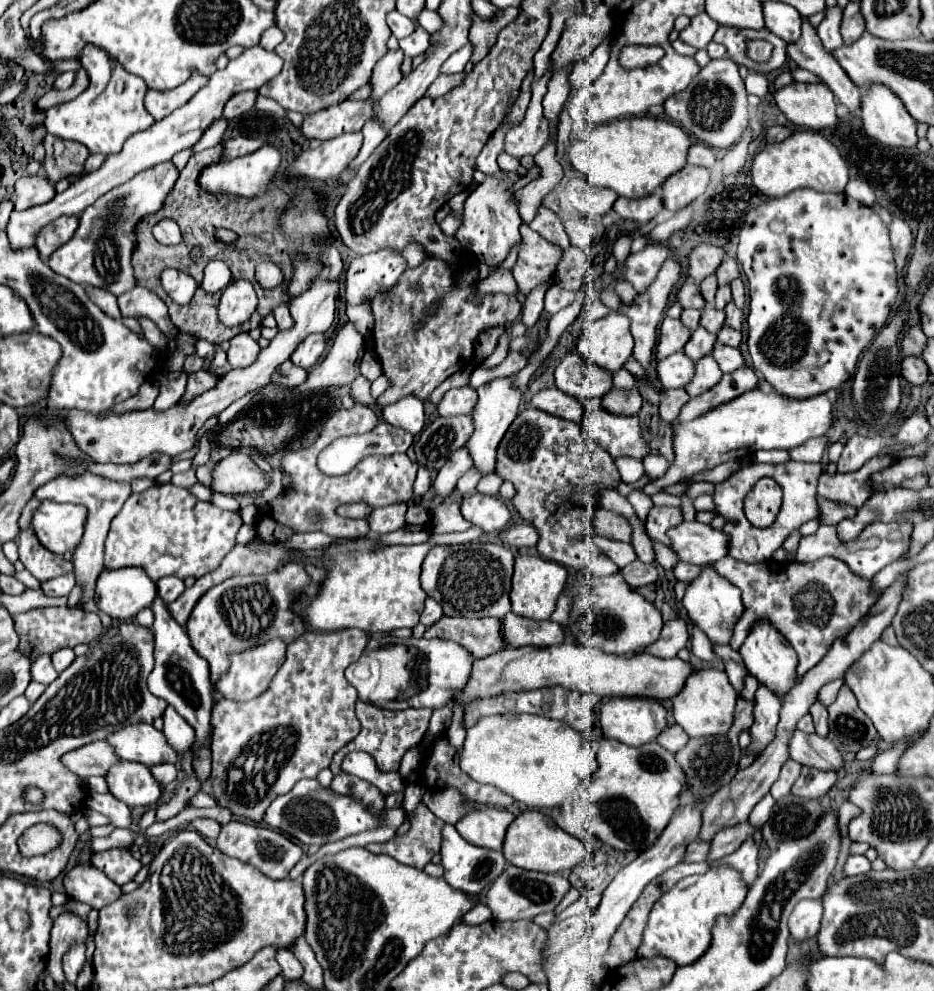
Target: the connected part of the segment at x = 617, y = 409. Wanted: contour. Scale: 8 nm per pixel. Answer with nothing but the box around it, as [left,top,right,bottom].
[602,387,642,417]

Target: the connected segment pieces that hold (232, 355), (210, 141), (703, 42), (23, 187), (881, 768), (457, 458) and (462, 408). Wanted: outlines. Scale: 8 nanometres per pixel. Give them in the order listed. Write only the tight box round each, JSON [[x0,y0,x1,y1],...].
[[228,333,260,367],[190,117,228,153],[680,13,718,49],[14,173,56,211],[872,747,904,775],[432,451,472,499],[438,387,478,417]]

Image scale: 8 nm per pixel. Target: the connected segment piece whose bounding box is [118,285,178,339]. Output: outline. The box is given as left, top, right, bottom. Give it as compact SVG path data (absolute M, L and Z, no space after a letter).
M136 285L132 291L122 293L118 297L118 307L122 311L122 317L140 317L140 315L146 315L148 319L158 323L160 331L168 339L174 339L174 335L178 333L178 329L172 325L172 321L168 317L166 305L152 291L144 289L144 287Z

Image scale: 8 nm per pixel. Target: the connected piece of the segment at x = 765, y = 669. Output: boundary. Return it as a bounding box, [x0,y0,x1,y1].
[740,617,796,695]

